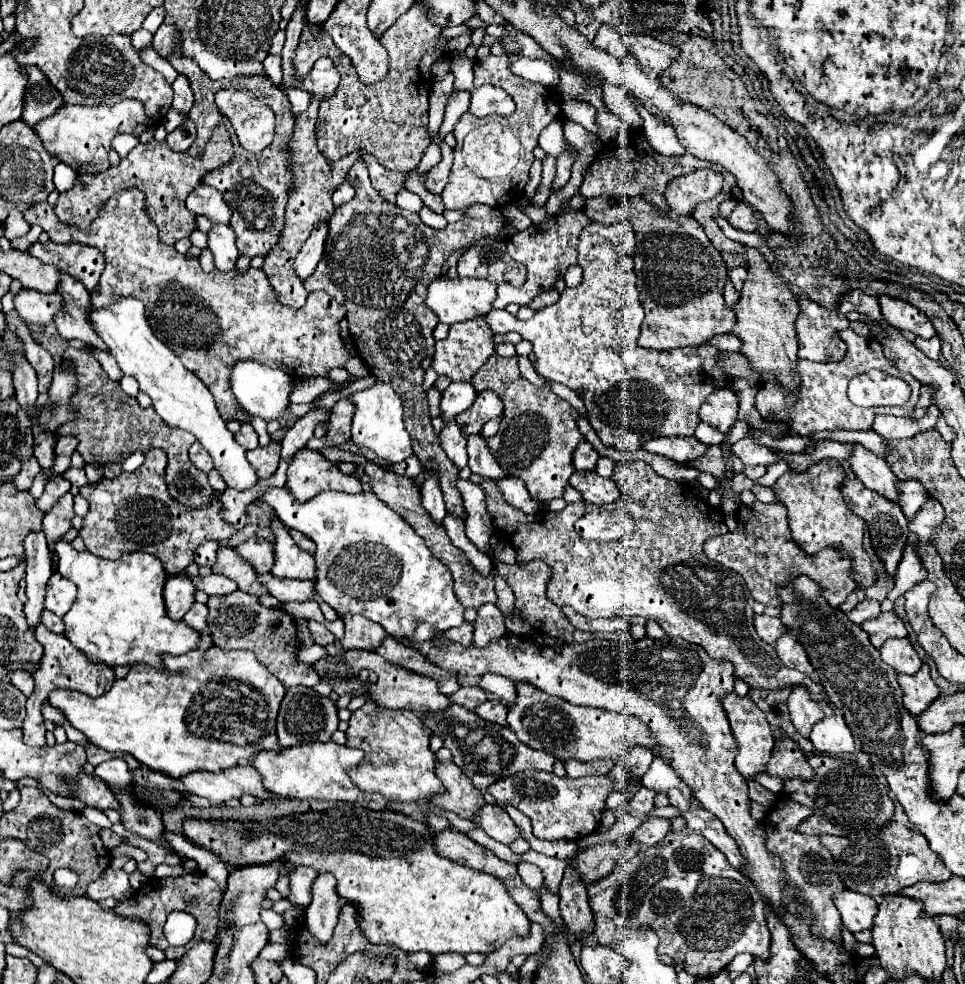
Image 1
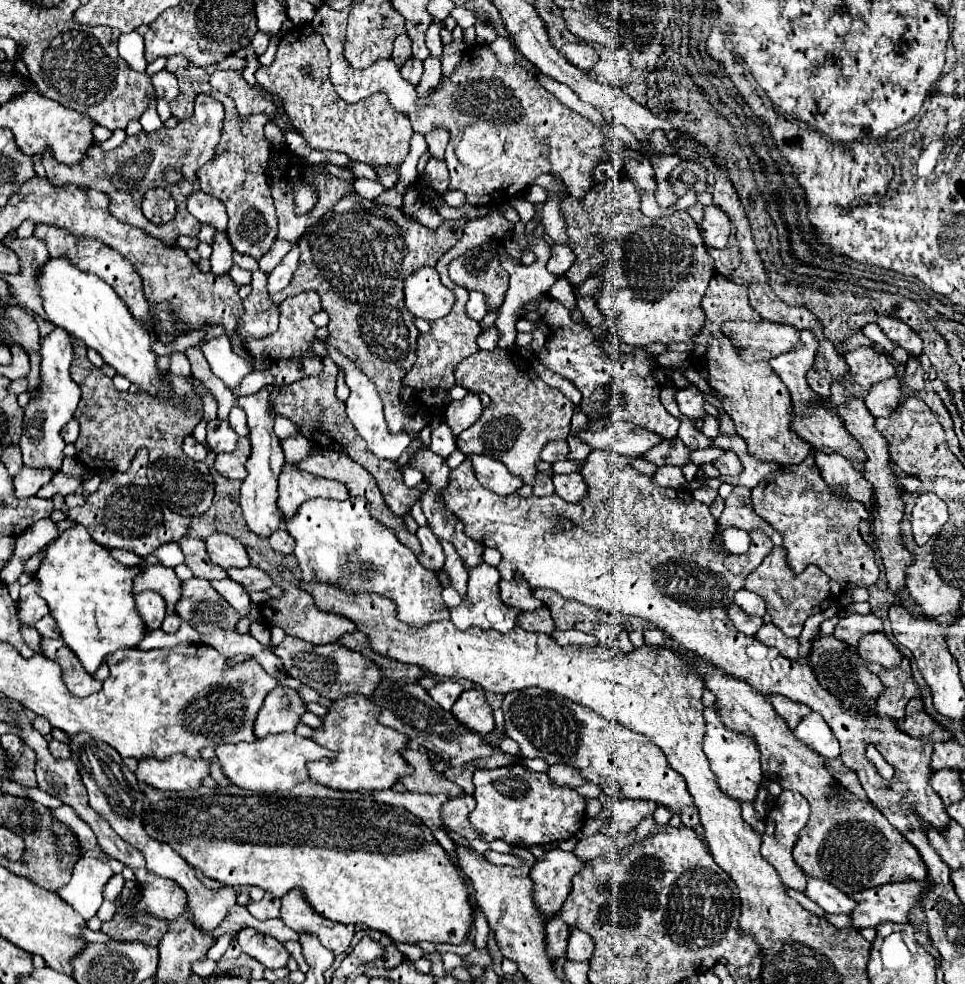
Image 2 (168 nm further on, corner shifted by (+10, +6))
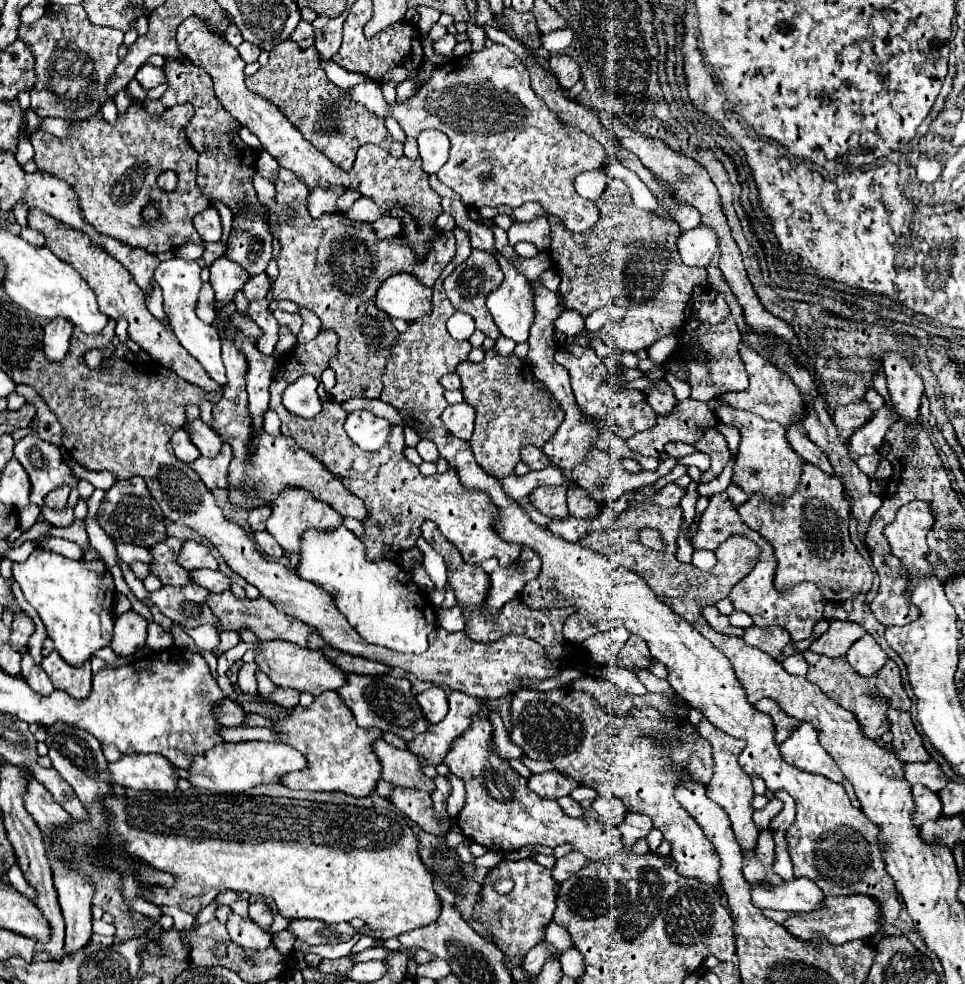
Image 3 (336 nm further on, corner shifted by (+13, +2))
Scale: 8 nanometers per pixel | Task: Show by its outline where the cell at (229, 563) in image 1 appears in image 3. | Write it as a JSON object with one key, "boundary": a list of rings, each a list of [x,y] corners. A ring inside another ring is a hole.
{"boundary":[[[167,537],[165,541],[151,545],[149,551],[153,561],[149,563],[151,575],[159,577],[163,585],[189,585],[189,573],[181,565],[177,565],[175,557],[181,549],[181,541],[175,537]]]}

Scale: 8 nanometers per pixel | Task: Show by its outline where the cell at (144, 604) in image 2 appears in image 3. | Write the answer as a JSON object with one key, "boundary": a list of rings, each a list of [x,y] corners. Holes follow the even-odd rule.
{"boundary":[[[127,611],[115,621],[113,639],[111,639],[109,647],[119,657],[131,655],[131,653],[143,649],[143,641],[147,639],[145,631],[147,631],[147,621],[139,613]]]}

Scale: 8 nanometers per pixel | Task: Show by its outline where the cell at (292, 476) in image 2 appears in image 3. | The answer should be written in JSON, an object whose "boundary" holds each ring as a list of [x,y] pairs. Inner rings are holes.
{"boundary":[[[289,489],[287,493],[281,493],[275,499],[273,505],[273,513],[267,521],[267,531],[277,539],[277,543],[281,545],[283,553],[289,557],[291,553],[299,553],[301,551],[301,535],[307,529],[317,529],[317,531],[335,531],[337,527],[341,527],[343,517],[339,513],[335,513],[335,509],[323,505],[321,501],[315,501],[311,497],[311,493],[303,493],[303,489]]]}

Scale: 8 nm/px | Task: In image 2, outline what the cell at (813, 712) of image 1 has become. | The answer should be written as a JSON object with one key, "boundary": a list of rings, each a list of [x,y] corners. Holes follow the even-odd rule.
{"boundary":[[[770,695],[770,703],[776,709],[776,713],[788,723],[790,729],[794,729],[798,725],[798,721],[812,711],[808,705],[794,703],[794,701],[790,701],[790,699],[782,697],[782,695]]]}

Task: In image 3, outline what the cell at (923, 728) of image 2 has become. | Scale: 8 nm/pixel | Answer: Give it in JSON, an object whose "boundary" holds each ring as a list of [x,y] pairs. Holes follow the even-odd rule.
{"boundary":[[[889,709],[887,711],[887,721],[891,725],[891,749],[895,751],[895,755],[901,761],[929,761],[929,753],[923,747],[923,741],[911,721],[909,711],[897,711],[897,709]]]}

